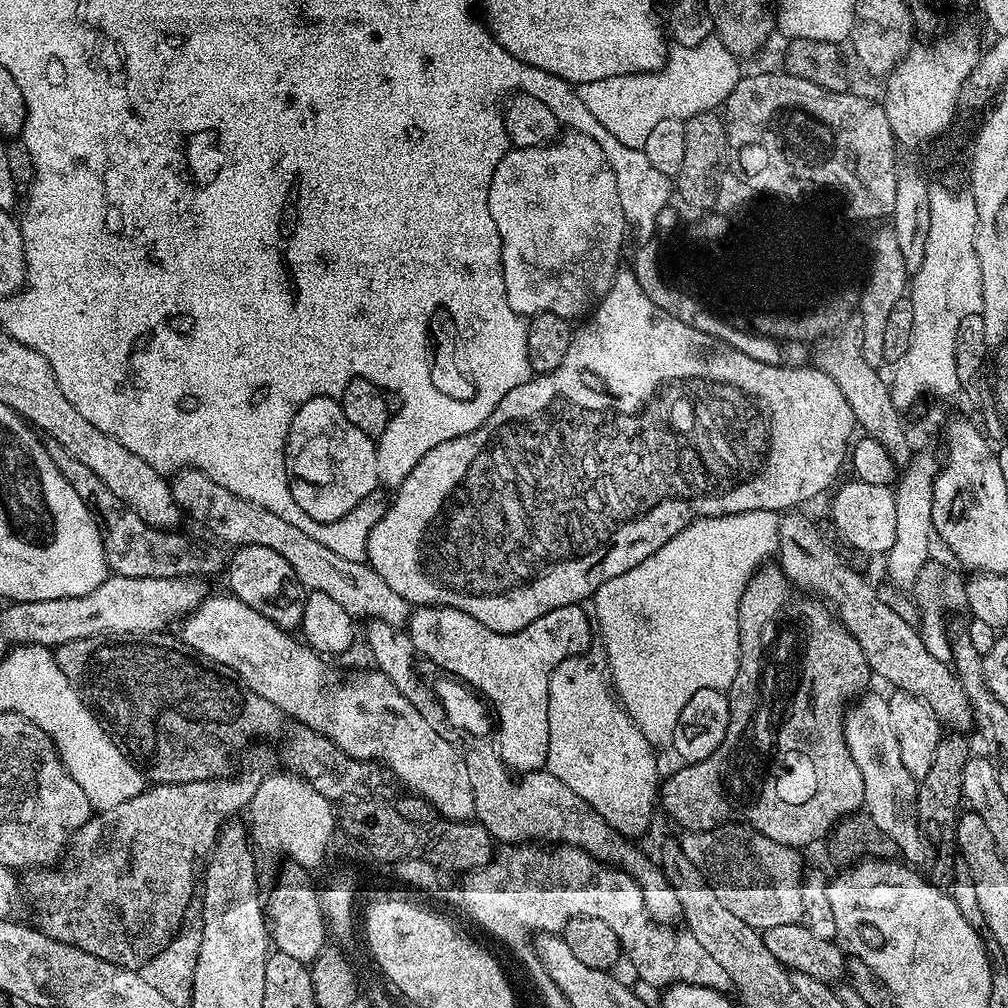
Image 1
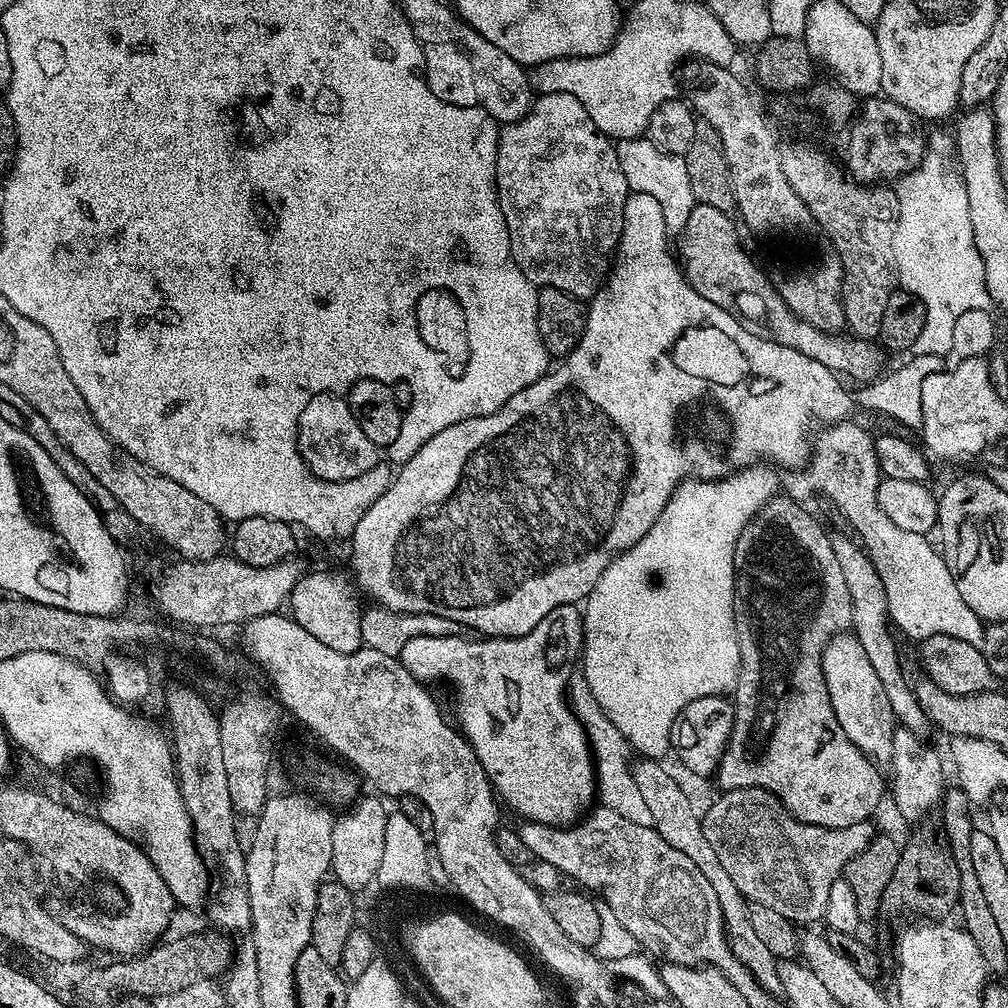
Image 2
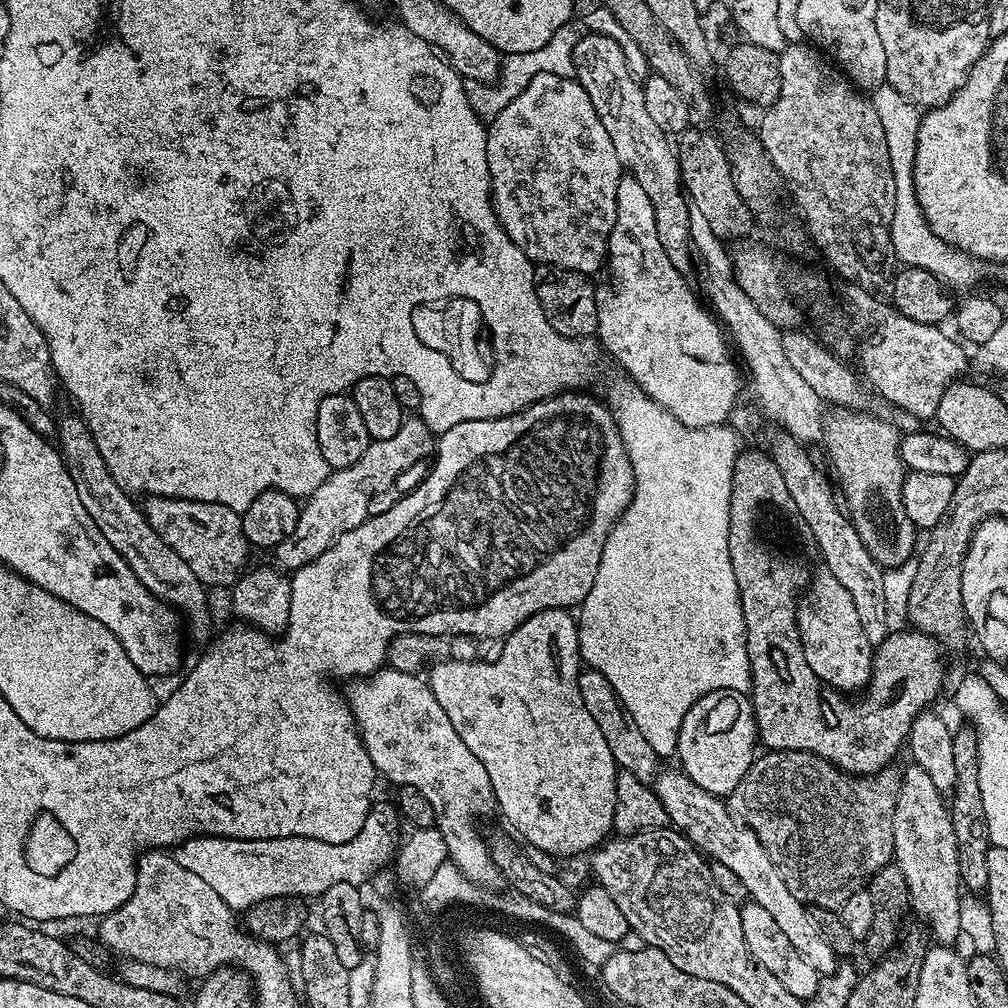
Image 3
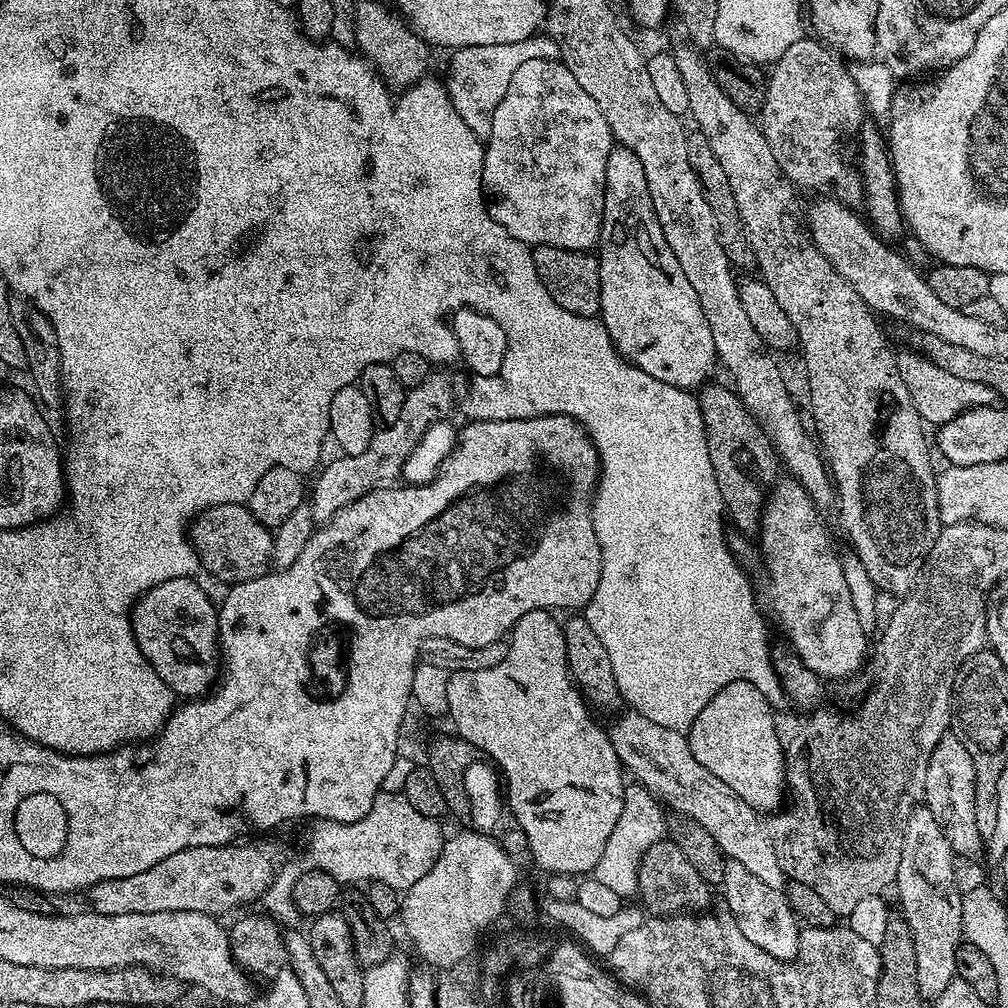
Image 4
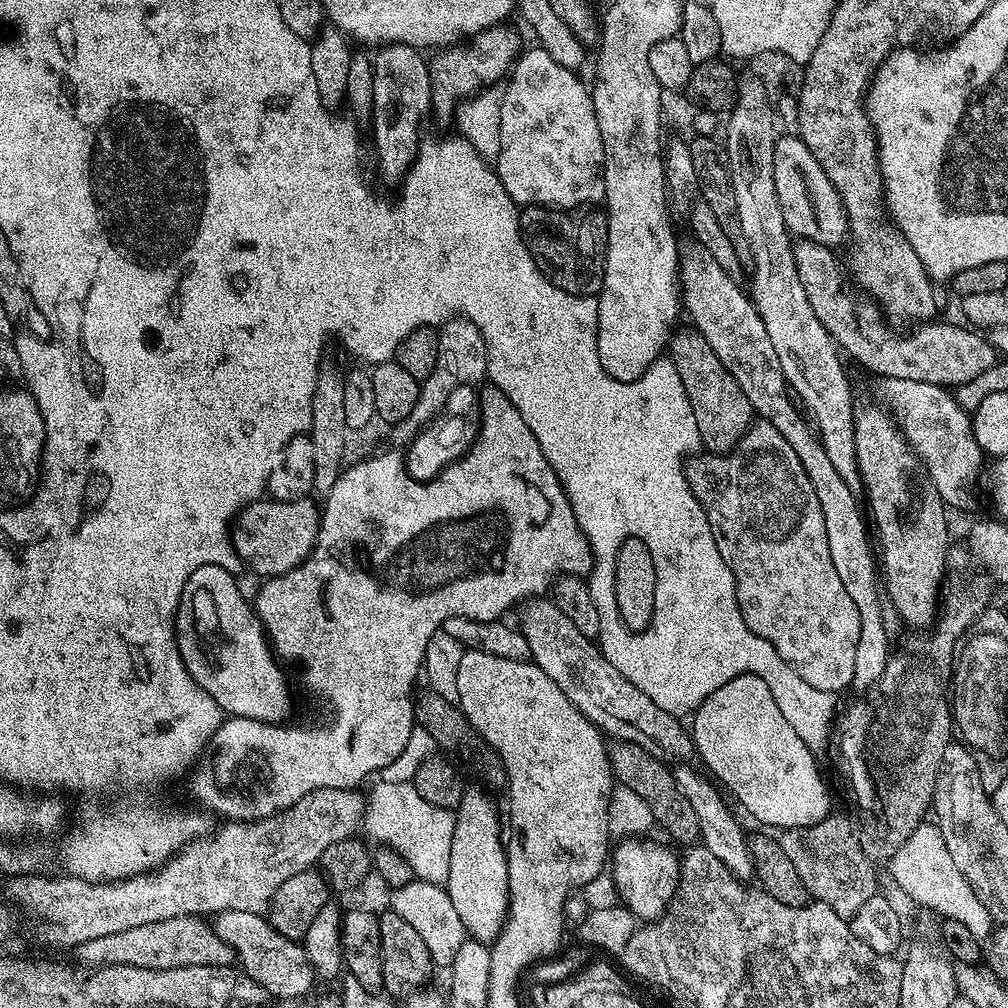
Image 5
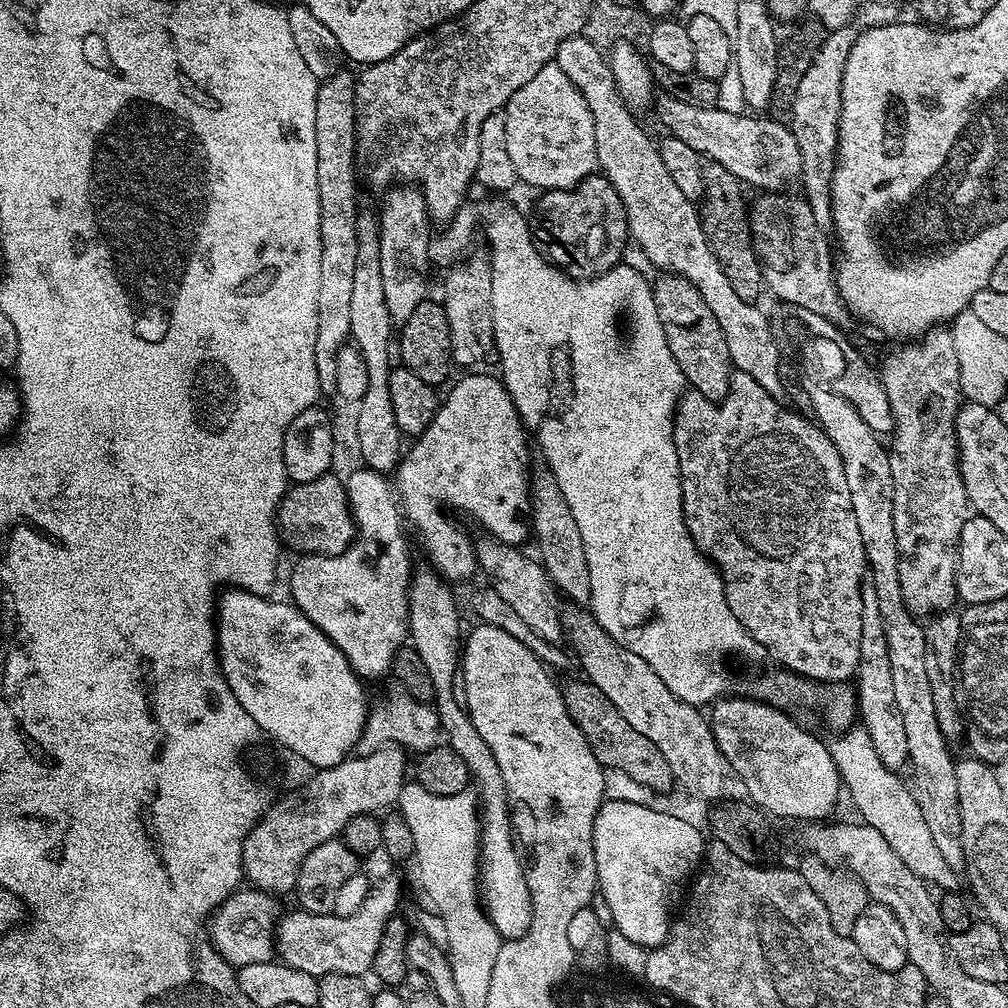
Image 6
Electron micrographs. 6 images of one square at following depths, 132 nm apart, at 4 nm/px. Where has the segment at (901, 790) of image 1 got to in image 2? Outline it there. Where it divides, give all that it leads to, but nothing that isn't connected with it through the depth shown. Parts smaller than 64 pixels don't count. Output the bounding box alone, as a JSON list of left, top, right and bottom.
[820,631,898,766]

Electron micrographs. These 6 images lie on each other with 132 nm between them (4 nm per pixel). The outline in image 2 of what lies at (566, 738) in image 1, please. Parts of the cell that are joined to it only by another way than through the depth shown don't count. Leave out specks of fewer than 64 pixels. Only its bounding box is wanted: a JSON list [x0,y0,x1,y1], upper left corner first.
[567,678,652,826]

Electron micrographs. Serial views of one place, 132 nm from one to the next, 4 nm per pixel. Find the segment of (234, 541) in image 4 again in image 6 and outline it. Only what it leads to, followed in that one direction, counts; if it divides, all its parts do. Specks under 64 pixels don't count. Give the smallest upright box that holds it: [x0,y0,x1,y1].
[276,474,356,556]

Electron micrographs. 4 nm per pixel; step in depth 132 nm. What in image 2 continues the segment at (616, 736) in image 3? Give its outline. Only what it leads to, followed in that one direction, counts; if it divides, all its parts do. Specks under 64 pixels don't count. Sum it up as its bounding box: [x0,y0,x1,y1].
[632,758,781,994]

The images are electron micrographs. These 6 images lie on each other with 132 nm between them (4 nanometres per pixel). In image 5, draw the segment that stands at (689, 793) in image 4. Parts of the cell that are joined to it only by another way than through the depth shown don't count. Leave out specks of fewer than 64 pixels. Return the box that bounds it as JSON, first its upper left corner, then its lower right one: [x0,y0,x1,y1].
[518,598,694,762]

